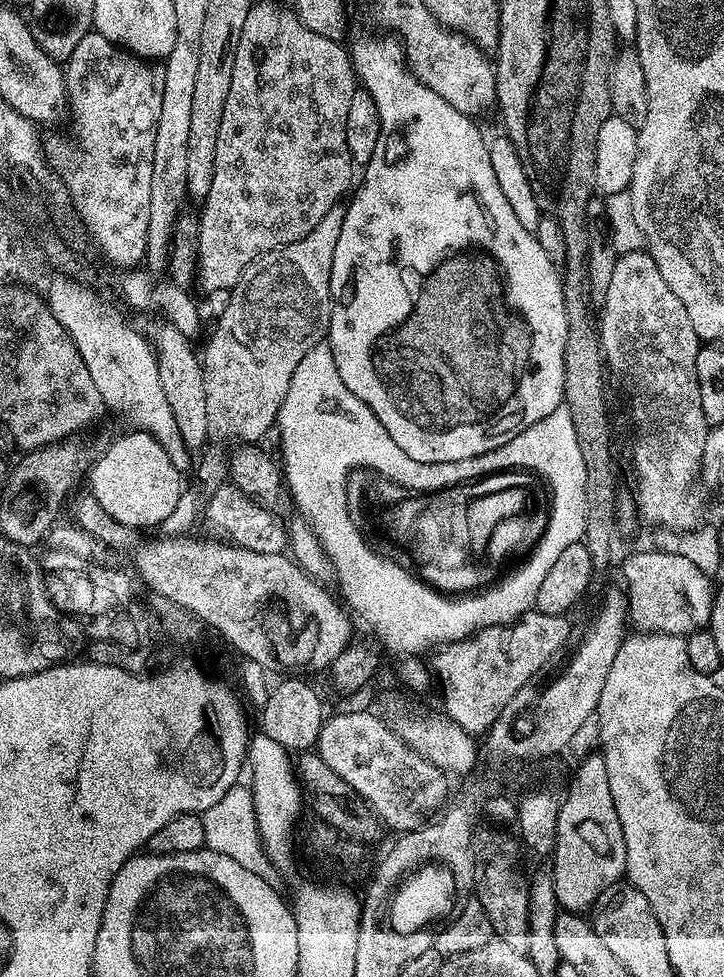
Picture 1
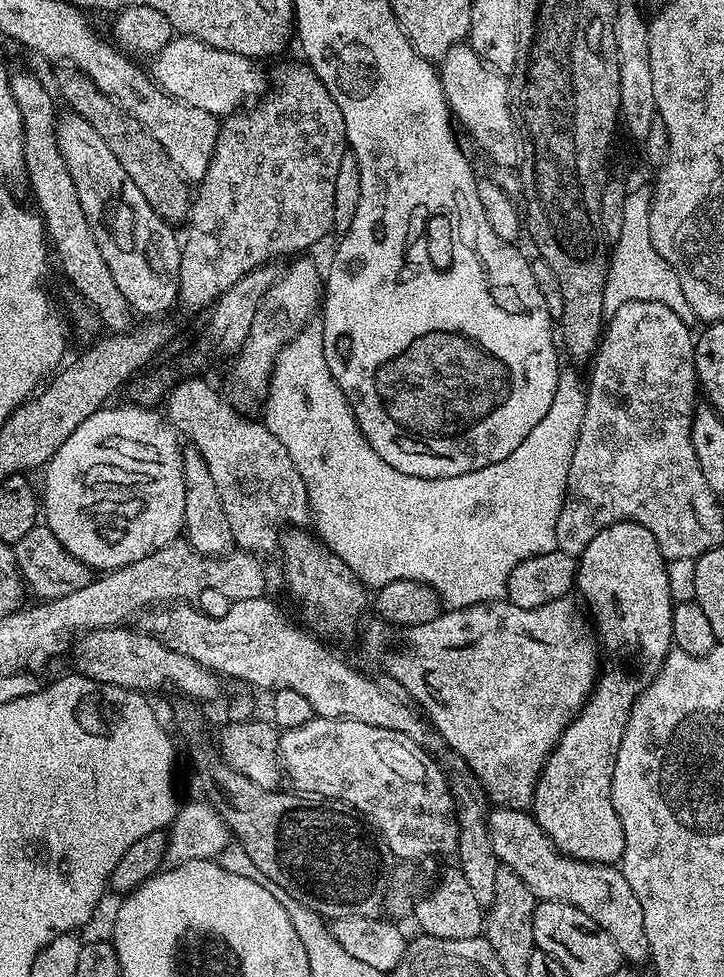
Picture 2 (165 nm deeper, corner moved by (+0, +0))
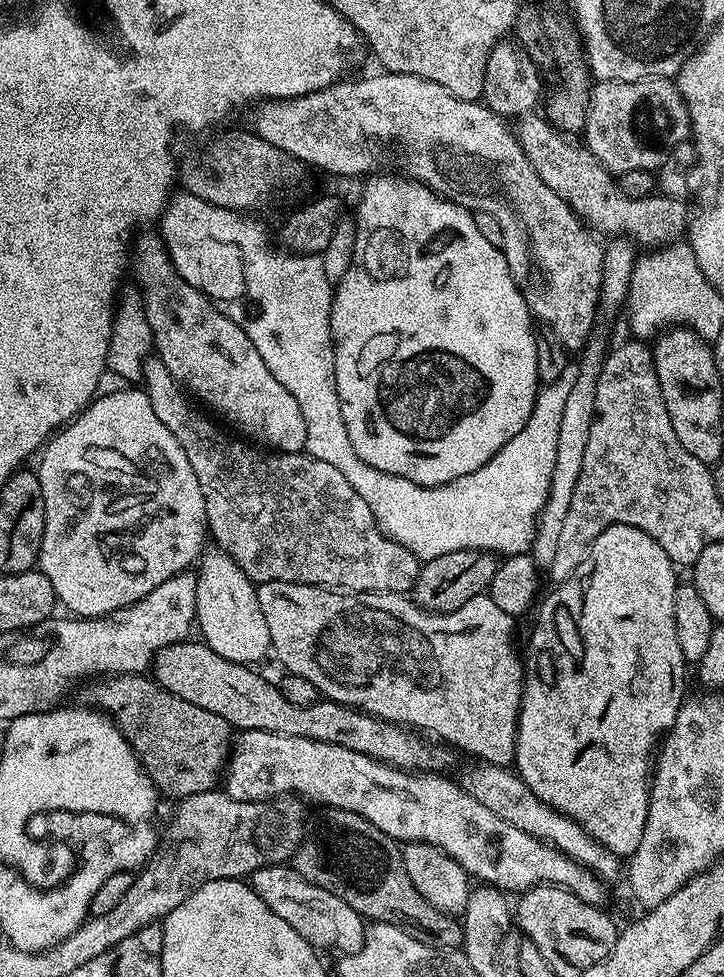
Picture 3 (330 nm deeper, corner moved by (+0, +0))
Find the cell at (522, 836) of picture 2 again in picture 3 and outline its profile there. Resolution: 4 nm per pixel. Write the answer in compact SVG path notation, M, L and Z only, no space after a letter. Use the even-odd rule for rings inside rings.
M244 730L235 737L230 749L230 759L226 764L226 791L235 800L266 800L295 794L301 798L312 798L320 804L329 804L327 807L332 810L358 812L397 842L417 844L425 840L428 844L438 846L454 857L467 870L469 877L476 879L477 876L477 881L492 885L505 894L523 894L538 884L555 884L557 888L564 888L582 898L582 902L587 904L600 906L605 903L605 881L595 876L589 868L574 862L546 841L526 834L526 830L518 830L518 826L502 822L502 818L498 818L498 814L493 814L491 810L486 810L482 802L474 802L474 798L462 791L455 779L447 780L444 776L435 776L436 774L432 770L415 772L395 768L393 764L376 760L353 748L314 738Z

